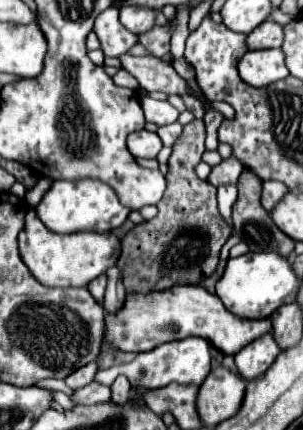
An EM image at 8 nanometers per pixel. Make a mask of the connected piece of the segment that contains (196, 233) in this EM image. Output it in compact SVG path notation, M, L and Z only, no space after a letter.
M193 120L183 126L181 136L173 144L167 172L167 190L157 204L159 214L153 220L133 226L121 240L121 256L117 266L123 272L123 282L129 292L147 294L151 290L167 290L177 282L199 284L215 272L221 246L231 236L231 228L217 210L217 188L195 176L195 166L201 162L203 152L205 124L203 120Z

